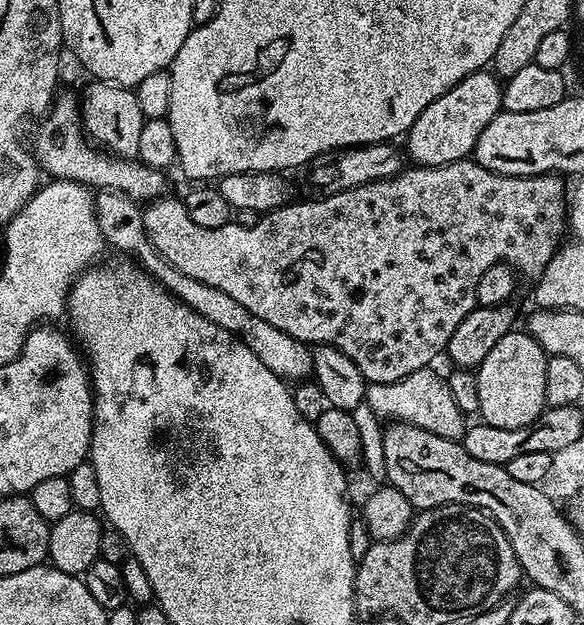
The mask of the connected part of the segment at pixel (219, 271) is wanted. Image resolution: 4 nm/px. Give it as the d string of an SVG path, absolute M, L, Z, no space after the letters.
M472 158L460 159L447 165L438 167L410 166L402 169L390 179L371 181L367 185L359 185L355 189L347 189L343 193L335 193L324 197L309 197L306 203L290 201L283 207L273 211L264 212L258 224L249 226L230 221L218 229L206 229L191 220L187 214L184 202L180 198L164 195L158 199L150 200L144 207L141 226L147 230L153 247L159 250L160 255L174 265L185 276L193 277L203 284L212 285L215 289L230 294L234 301L239 301L244 309L250 311L255 317L262 318L275 329L290 334L291 337L306 345L324 345L338 347L351 361L359 366L369 383L391 384L401 380L412 372L430 366L432 360L448 348L450 337L455 329L462 323L463 317L476 308L477 298L475 292L479 285L479 277L495 263L507 263L518 276L526 275L530 281L541 278L557 253L557 248L563 242L567 231L567 187L566 180L556 173L548 175L500 175L494 171L483 169Z

